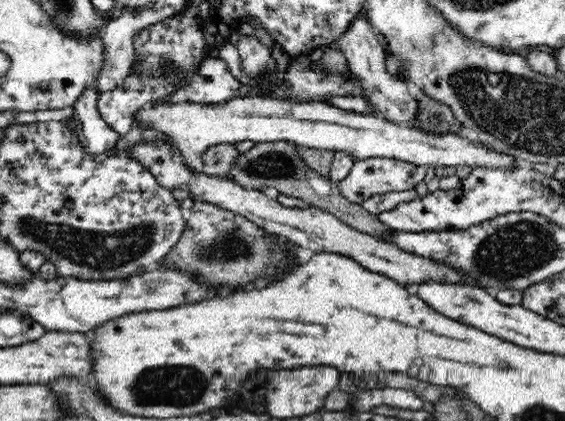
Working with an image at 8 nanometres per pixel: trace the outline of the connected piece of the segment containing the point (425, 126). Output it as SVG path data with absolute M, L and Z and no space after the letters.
M425 95L417 100L421 106L421 115L417 117L417 123L413 127L436 134L460 133L461 126L447 107L437 104L435 100L428 99Z

